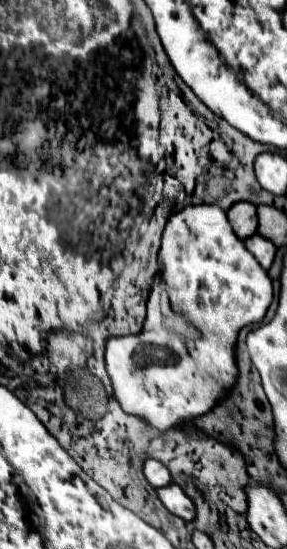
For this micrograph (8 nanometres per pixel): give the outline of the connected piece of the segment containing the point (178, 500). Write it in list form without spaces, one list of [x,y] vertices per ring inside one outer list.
[[[177,484],[157,488],[157,494],[159,494],[161,502],[167,506],[167,510],[171,510],[175,516],[179,516],[187,522],[195,520],[195,504]]]

